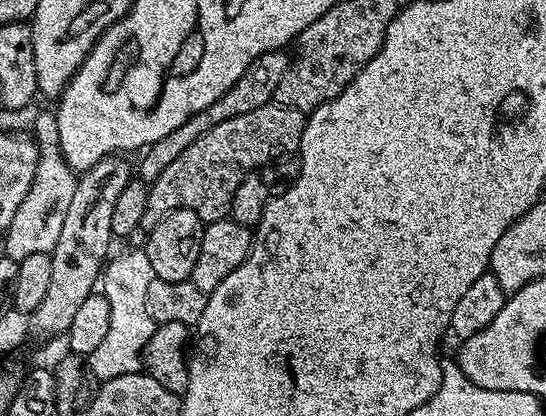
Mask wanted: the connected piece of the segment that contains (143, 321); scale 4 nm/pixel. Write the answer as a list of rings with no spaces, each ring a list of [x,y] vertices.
[[[143,248],[133,254],[133,280],[117,280],[117,268],[113,262],[106,263],[99,281],[100,291],[105,293],[111,305],[111,327],[103,342],[87,358],[88,371],[97,375],[98,381],[123,378],[123,374],[142,371],[145,347],[158,324],[147,311],[147,286],[156,279],[151,260]]]

